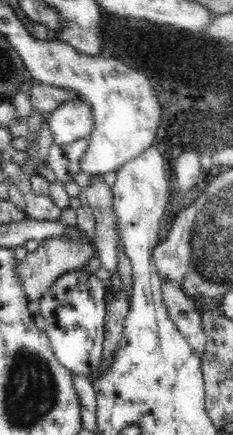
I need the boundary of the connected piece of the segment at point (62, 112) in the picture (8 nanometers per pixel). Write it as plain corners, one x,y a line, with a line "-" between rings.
72,98
58,105
49,114
53,144
66,146
91,134
94,108
87,98

